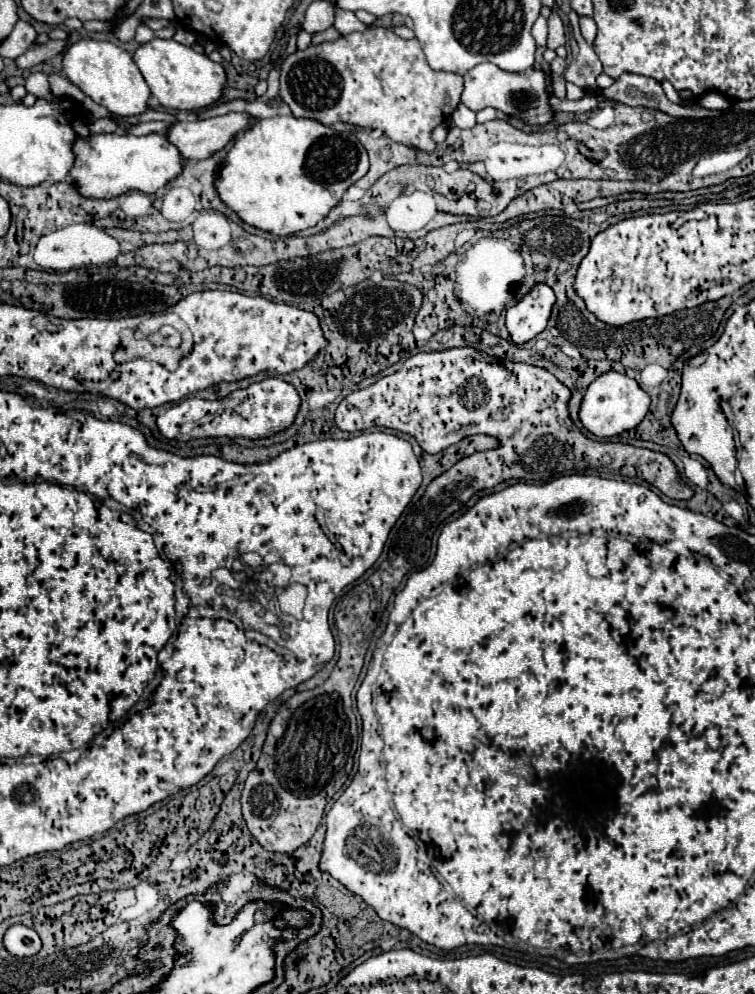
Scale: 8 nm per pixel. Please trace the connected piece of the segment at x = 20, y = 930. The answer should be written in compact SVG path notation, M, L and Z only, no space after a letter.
M14 924L4 934L4 948L12 956L28 958L28 956L38 954L38 950L42 948L42 942L40 942L40 936L32 928L24 924Z

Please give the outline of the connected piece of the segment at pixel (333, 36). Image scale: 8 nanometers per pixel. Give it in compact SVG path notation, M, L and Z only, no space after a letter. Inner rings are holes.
M330 26L328 30L322 30L322 32L312 34L312 44L320 44L320 42L334 42L334 40L338 40L338 38L340 38L340 32L338 32L334 26Z

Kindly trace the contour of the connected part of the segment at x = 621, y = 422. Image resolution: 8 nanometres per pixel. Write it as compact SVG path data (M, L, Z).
M606 372L598 376L590 386L580 406L580 420L582 424L598 438L612 438L630 428L636 428L644 416L648 414L650 396L638 386L638 382L620 372Z

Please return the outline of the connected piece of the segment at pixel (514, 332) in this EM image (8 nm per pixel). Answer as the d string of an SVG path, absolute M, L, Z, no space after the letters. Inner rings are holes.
M540 282L518 304L506 312L506 328L516 344L524 344L540 334L554 306L554 290Z

